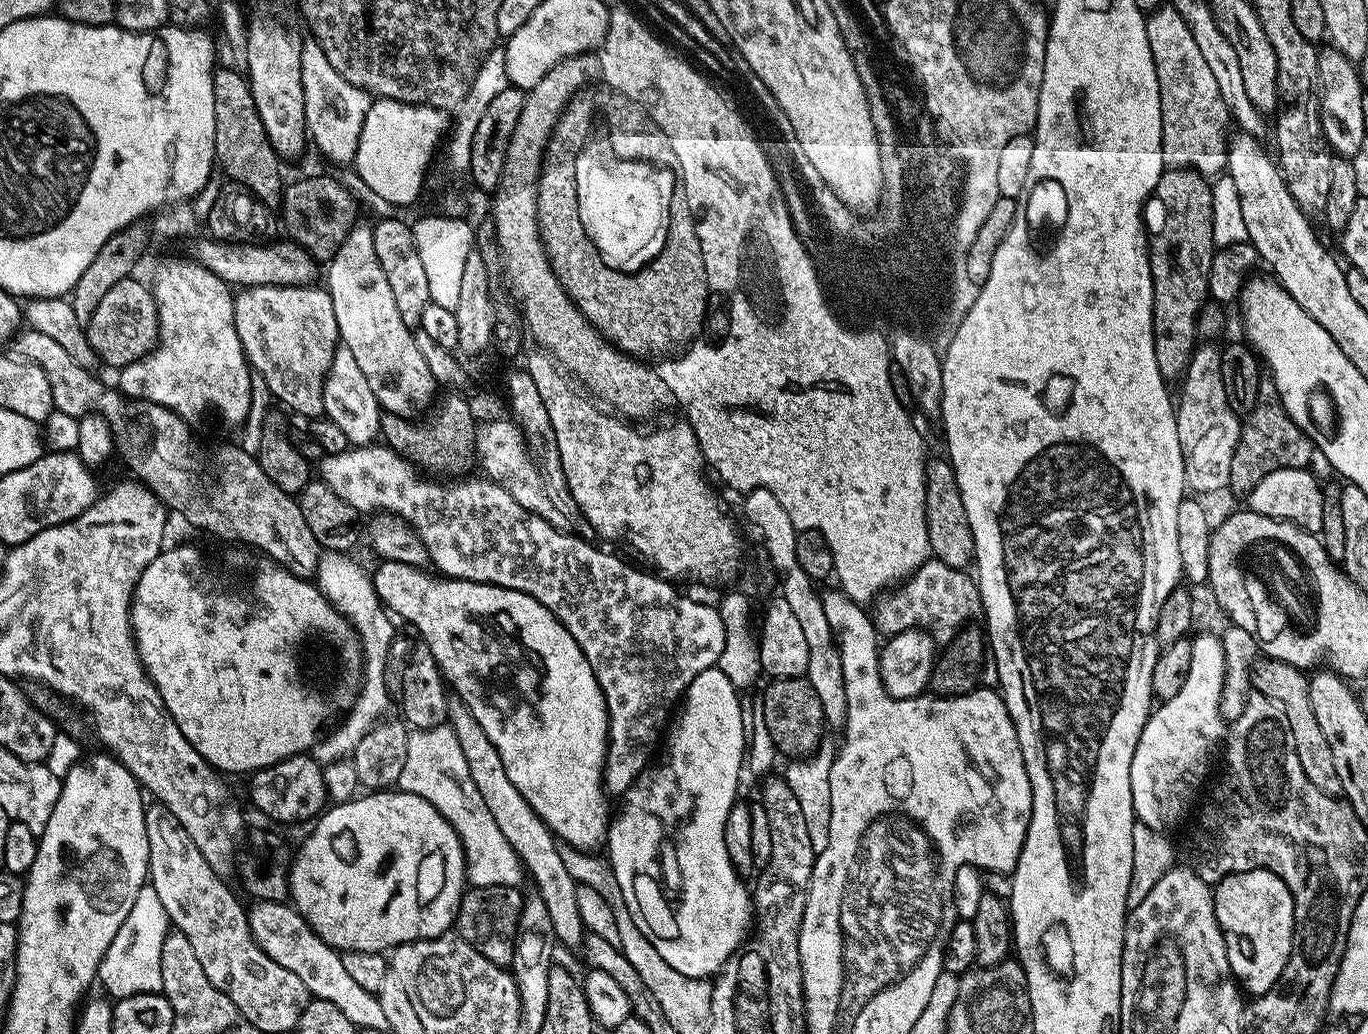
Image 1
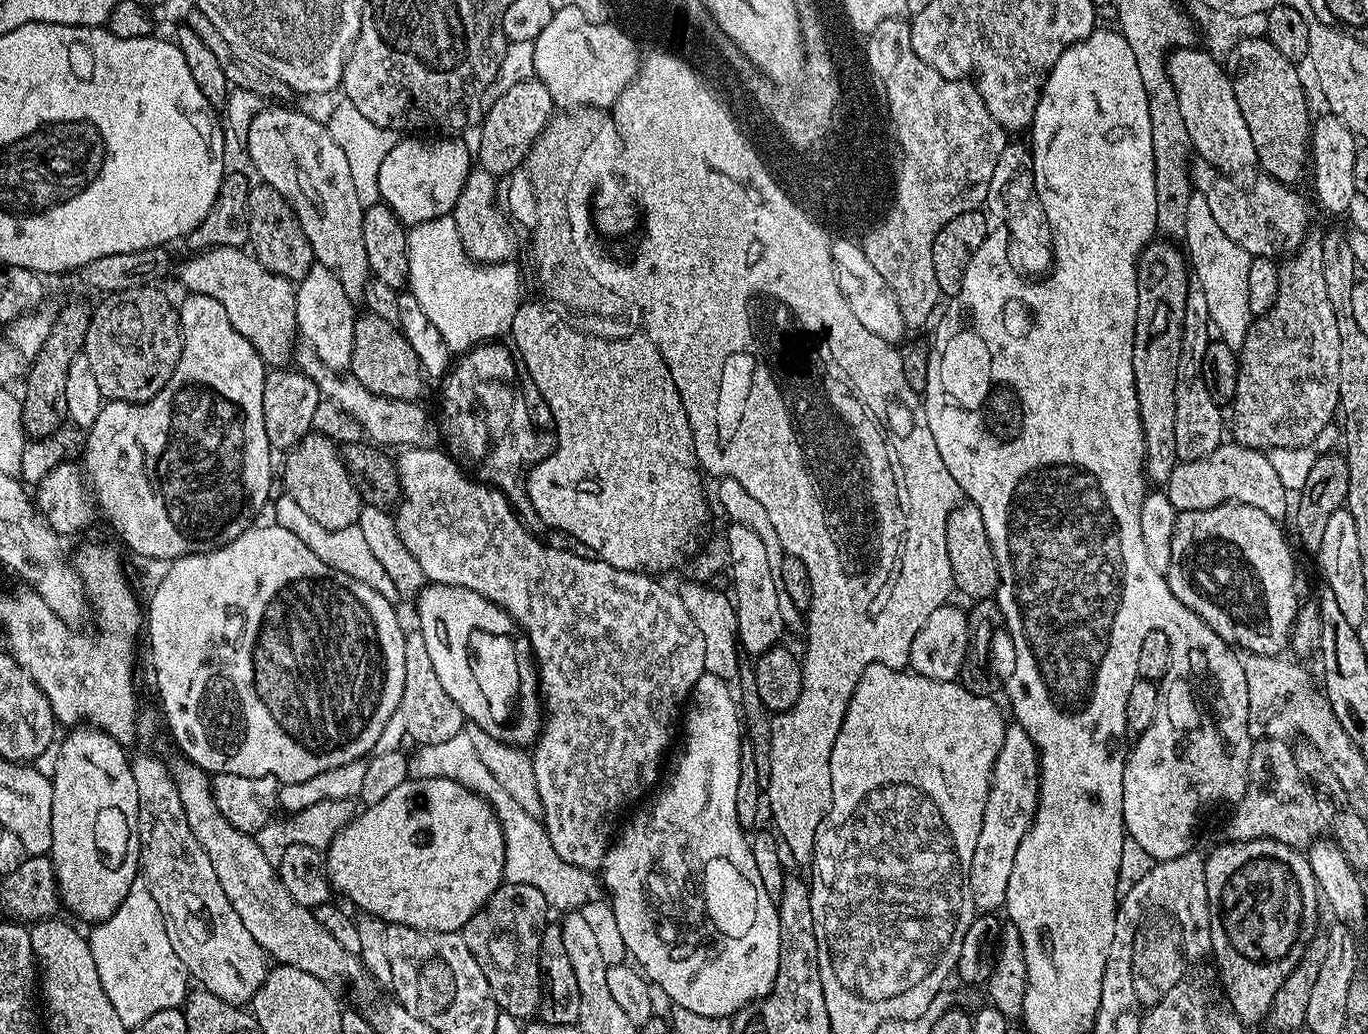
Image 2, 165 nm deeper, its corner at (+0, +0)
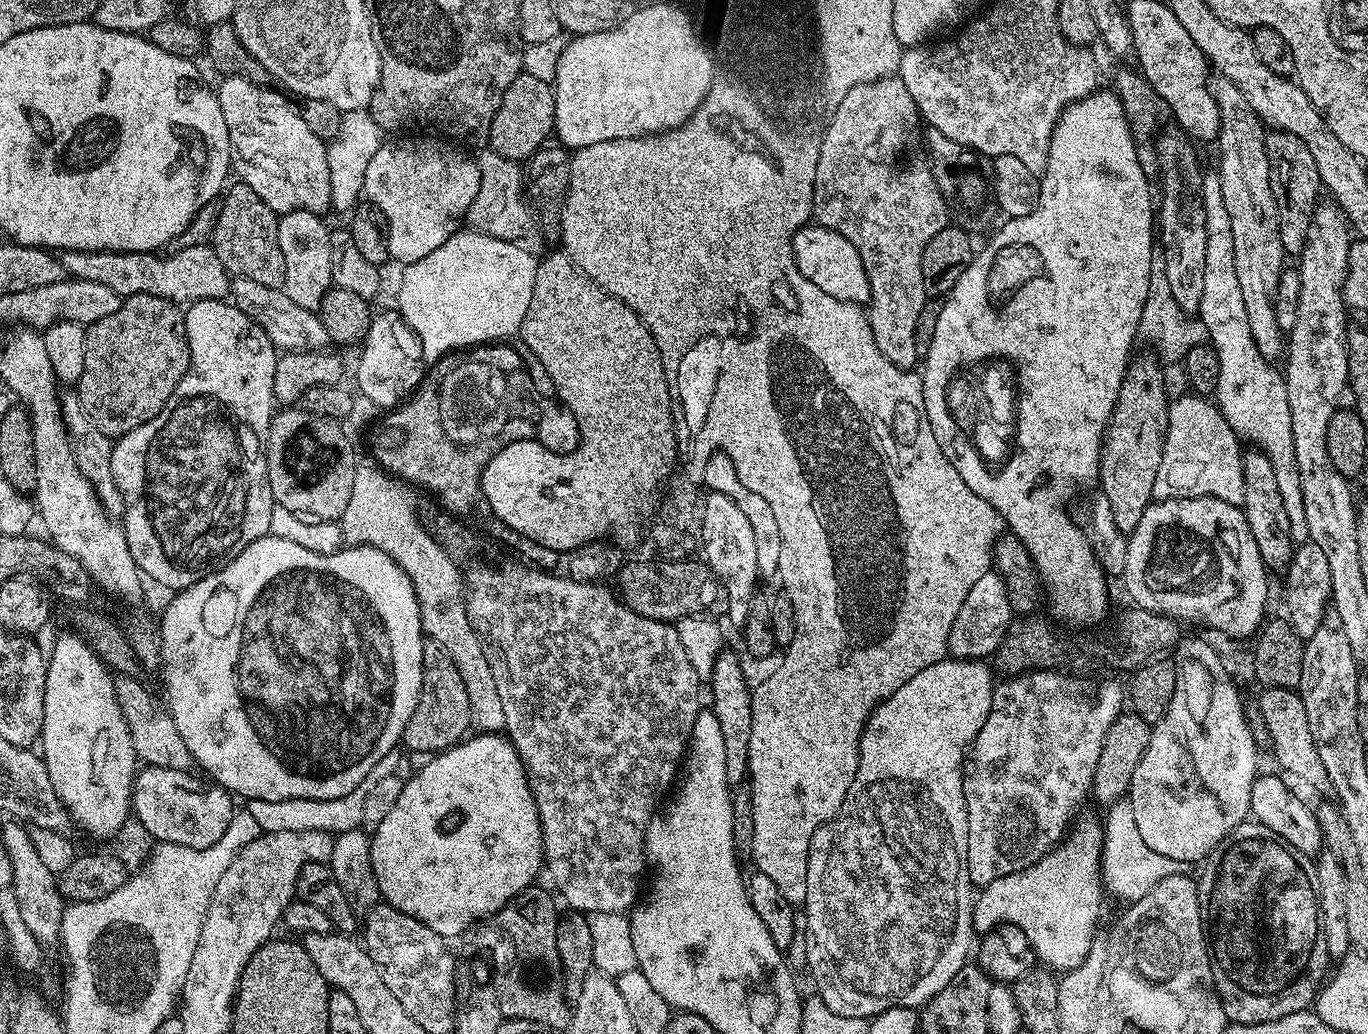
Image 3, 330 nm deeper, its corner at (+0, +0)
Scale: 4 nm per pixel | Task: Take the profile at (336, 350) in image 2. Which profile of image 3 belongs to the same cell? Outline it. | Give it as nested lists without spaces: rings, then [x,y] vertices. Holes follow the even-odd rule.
[[[294,210],[278,219],[278,244],[286,258],[284,293],[298,306],[319,309],[322,298],[333,287],[331,270],[331,231],[324,225],[325,217],[315,212]]]

